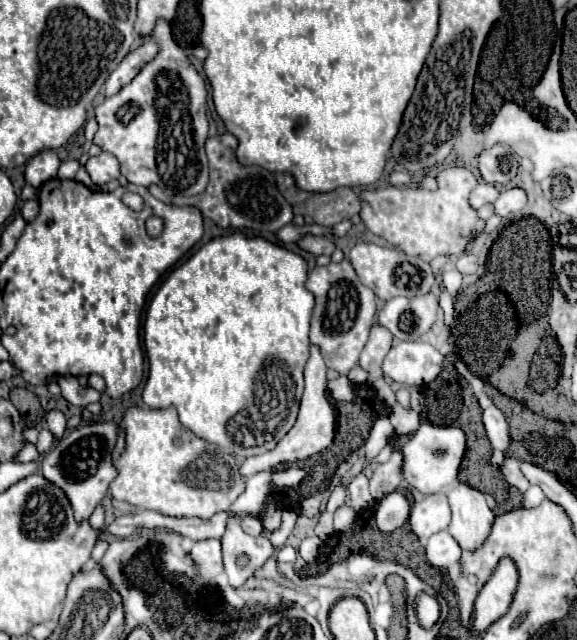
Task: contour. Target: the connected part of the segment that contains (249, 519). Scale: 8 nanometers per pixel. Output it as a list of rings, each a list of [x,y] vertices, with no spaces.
[[[246,516],[244,522],[242,522],[242,528],[244,532],[252,534],[252,536],[260,536],[262,534],[262,522],[258,516]]]

